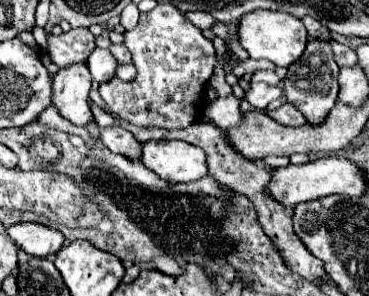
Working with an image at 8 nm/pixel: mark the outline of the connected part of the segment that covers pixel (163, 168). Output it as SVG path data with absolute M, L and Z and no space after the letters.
M146 141L142 163L168 183L194 183L208 175L204 149L186 141Z

